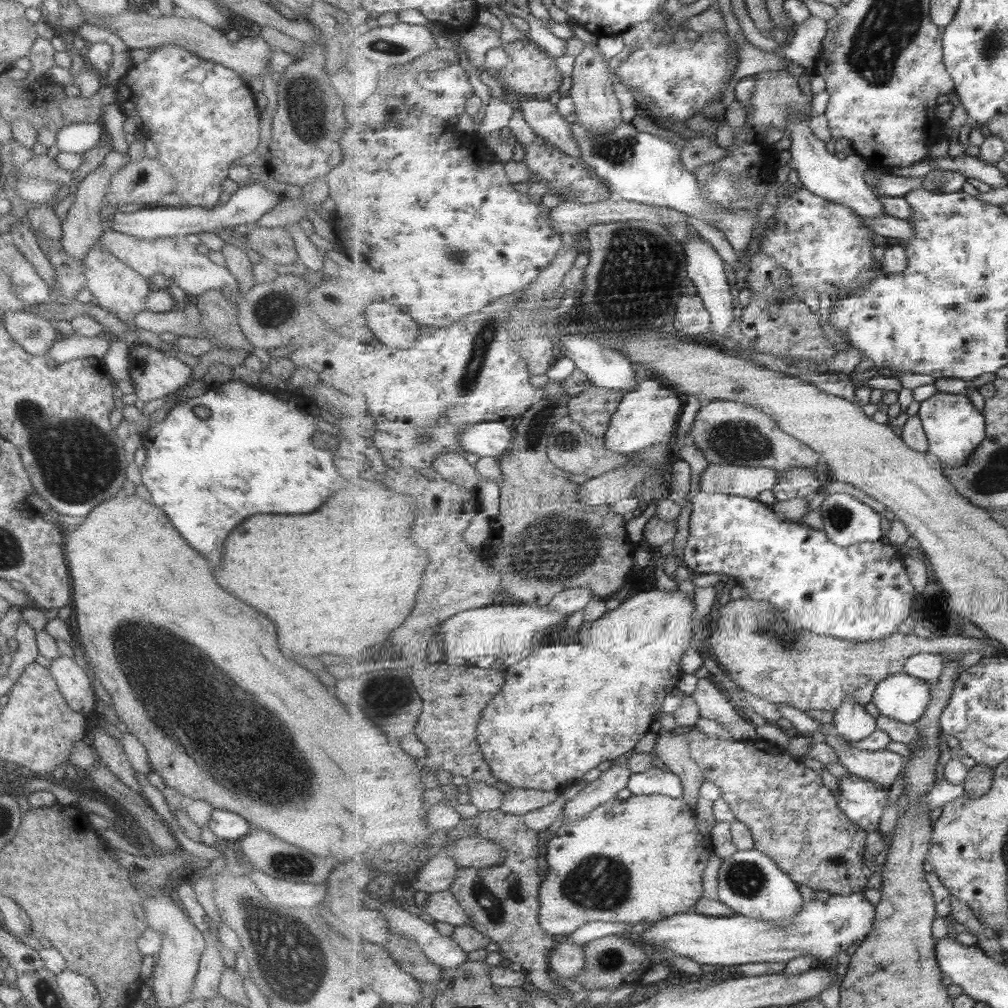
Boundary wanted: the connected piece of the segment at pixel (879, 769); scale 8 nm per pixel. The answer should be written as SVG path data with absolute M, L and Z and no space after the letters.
M836 722L821 724L821 733L826 735L826 742L837 751L841 763L854 775L868 778L868 782L878 782L892 788L900 774L905 772L907 762L902 754L890 750L861 750L860 745L846 739L837 732Z

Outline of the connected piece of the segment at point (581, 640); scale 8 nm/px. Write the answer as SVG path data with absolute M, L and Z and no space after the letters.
M656 588L642 591L622 603L616 610L608 611L599 621L584 622L582 632L578 632L578 635L574 636L571 641L567 640L565 624L558 626L558 629L552 632L551 636L554 637L549 640L548 644L540 646L531 655L506 669L506 685L498 697L486 708L479 727L480 745L496 777L512 785L512 788L564 792L566 788L582 781L590 770L597 769L600 764L616 762L622 757L633 755L635 746L640 744L640 740L644 740L646 734L651 733L652 724L657 720L656 715L662 713L668 694L672 694L682 680L682 675L684 675L682 661L692 648L692 642L696 636L696 609L695 597L691 598L679 590L666 592Z

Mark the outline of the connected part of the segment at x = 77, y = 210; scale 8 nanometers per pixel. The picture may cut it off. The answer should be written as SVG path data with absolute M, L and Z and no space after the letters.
M100 166L90 172L78 185L73 189L75 202L72 204L66 220L61 222L63 238L61 244L68 257L74 260L84 260L88 255L89 249L101 238L105 228L101 224L100 212L104 195L108 192L112 181L112 174L107 171L107 167Z

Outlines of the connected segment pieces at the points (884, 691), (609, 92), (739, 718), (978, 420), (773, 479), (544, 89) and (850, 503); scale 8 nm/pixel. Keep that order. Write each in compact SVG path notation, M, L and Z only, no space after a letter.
M904 671L879 685L875 704L883 716L915 725L927 714L935 689L930 682Z
M600 42L586 44L574 64L572 96L577 104L577 118L594 134L612 134L624 124L622 104L614 92L614 77L610 72L610 59L602 54Z
M708 678L699 679L692 697L699 703L701 716L717 721L736 741L758 740L757 726L732 702L719 684L714 684Z
M938 391L921 403L919 415L929 436L931 450L942 462L939 467L942 470L962 468L974 454L974 450L978 450L988 438L985 412L978 411L968 395Z
M709 463L700 478L701 492L716 495L760 498L762 492L773 491L780 483L780 471L774 468L750 468L738 464Z
M517 39L506 43L504 47L508 54L512 56L512 61L504 69L495 72L495 75L504 84L506 93L511 95L512 99L524 94L524 96L532 96L536 100L546 102L546 100L550 100L550 96L556 90L560 90L560 86L564 84L564 74L556 66L554 57L550 53L542 51L538 43L532 41L532 39Z
M852 494L828 495L821 506L820 515L825 521L825 531L840 546L885 539L883 516Z

